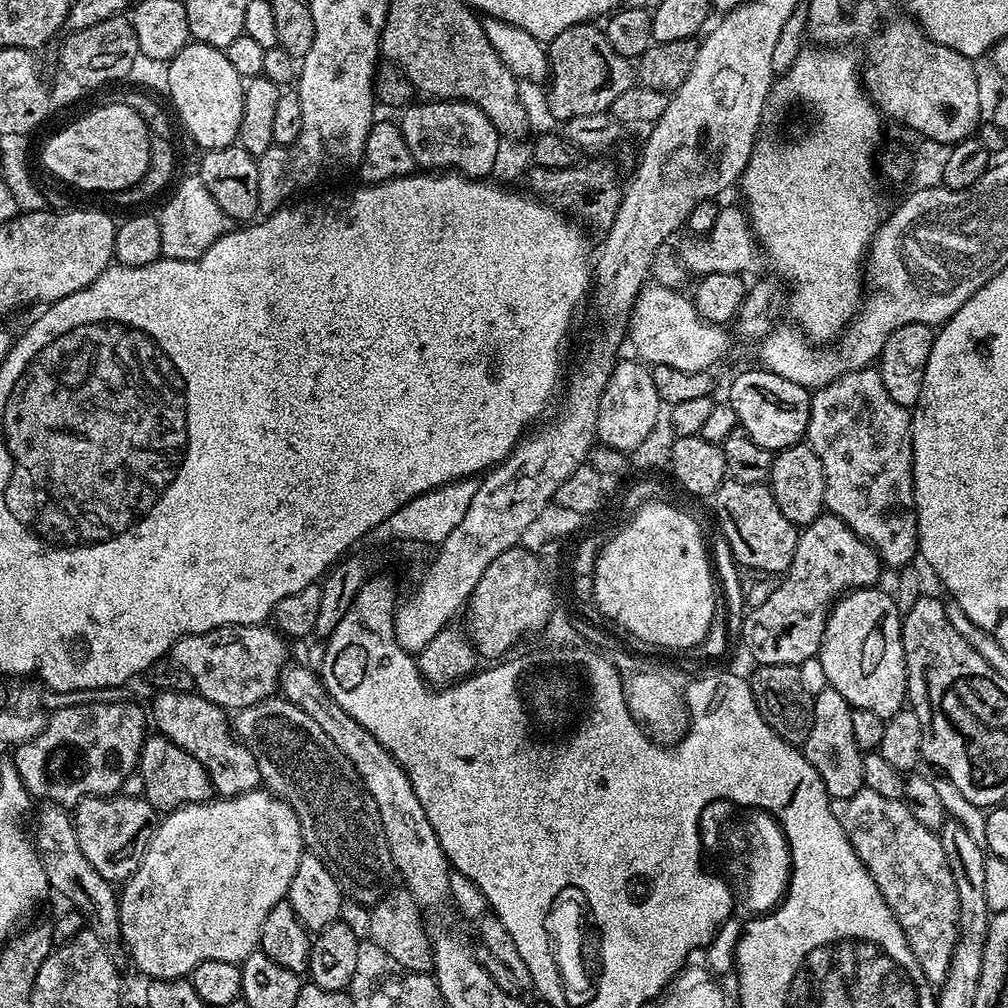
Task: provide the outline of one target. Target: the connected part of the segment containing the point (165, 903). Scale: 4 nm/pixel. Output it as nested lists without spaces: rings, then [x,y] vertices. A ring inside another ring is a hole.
[[[267,790],[247,792],[241,796],[216,798],[206,804],[188,804],[184,808],[167,813],[157,823],[152,841],[144,851],[138,870],[134,870],[130,879],[123,881],[118,892],[121,938],[131,962],[133,960],[145,972],[145,977],[153,980],[178,980],[187,977],[194,970],[194,966],[211,960],[240,964],[251,952],[257,951],[260,927],[266,922],[266,914],[270,914],[270,910],[278,901],[287,897],[288,887],[294,878],[294,870],[298,870],[298,862],[304,851],[304,839],[300,836],[300,823],[294,810],[290,810],[285,800],[281,800],[279,796],[273,796]]]

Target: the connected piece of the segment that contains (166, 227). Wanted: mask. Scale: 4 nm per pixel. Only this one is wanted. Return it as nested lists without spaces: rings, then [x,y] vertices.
[[[199,175],[188,176],[176,188],[176,193],[164,204],[164,209],[158,212],[160,229],[162,230],[161,257],[170,260],[197,260],[218,238],[233,231],[234,222],[214,202],[210,190],[200,180]]]

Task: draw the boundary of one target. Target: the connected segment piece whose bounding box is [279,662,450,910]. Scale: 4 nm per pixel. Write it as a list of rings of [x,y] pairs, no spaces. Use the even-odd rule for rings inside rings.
[[[295,662],[289,663],[280,675],[279,691],[283,699],[310,714],[310,718],[314,718],[314,722],[326,730],[330,742],[334,742],[334,746],[338,746],[338,750],[350,758],[358,778],[366,786],[370,798],[374,798],[374,806],[378,806],[386,846],[392,855],[392,867],[399,879],[400,876],[404,879],[403,887],[412,895],[412,900],[421,910],[440,908],[444,903],[447,905],[450,900],[450,861],[444,856],[434,834],[434,826],[430,826],[426,810],[422,810],[422,802],[418,802],[418,794],[414,794],[414,786],[409,782],[408,775],[361,724],[354,722],[354,718],[332,702],[332,697],[324,690],[321,677],[313,669],[312,672]]]

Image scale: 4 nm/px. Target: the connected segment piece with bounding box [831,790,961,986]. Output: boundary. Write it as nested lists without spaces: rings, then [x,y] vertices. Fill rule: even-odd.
[[[862,790],[850,798],[832,800],[831,805],[834,818],[838,818],[838,826],[842,826],[848,835],[848,841],[866,866],[870,878],[874,878],[882,898],[886,898],[886,906],[890,906],[894,918],[902,926],[910,950],[918,966],[922,966],[924,977],[933,986],[943,985],[947,971],[950,970],[956,941],[961,939],[961,929],[958,891],[941,837],[933,829],[922,826],[922,822],[914,818],[904,800],[882,798],[882,794]]]

